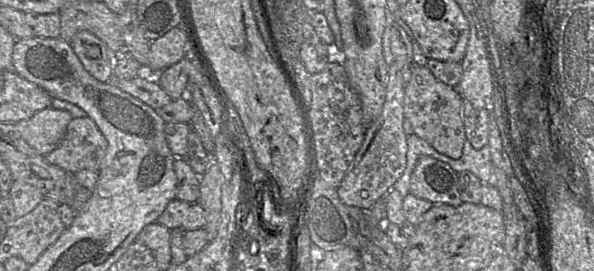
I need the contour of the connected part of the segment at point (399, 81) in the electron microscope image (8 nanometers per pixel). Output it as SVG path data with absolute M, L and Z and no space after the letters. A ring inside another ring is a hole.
M391 64L385 101L380 114L366 126L363 143L338 187L340 200L348 206L368 211L387 194L402 176L407 163L407 139L403 129L404 95L411 77L411 64Z

